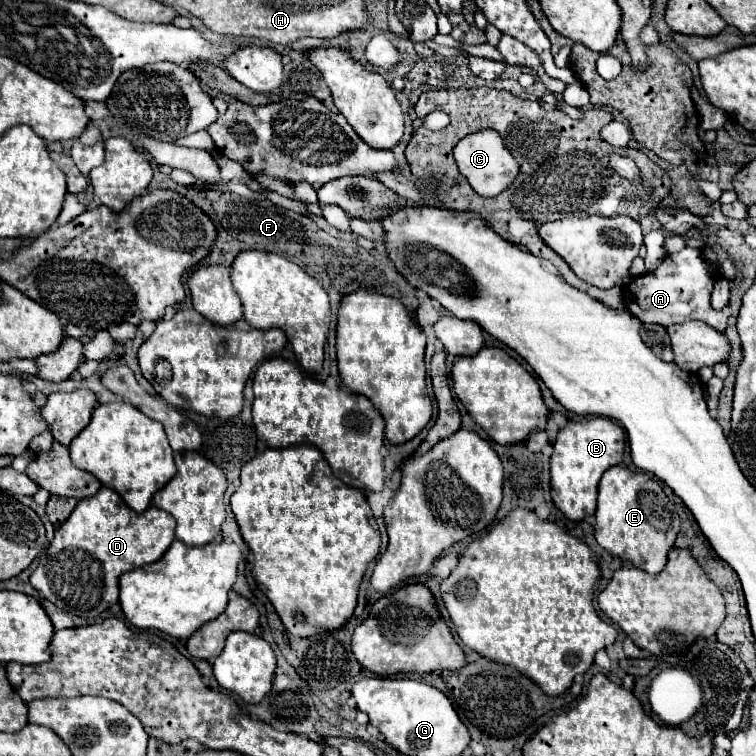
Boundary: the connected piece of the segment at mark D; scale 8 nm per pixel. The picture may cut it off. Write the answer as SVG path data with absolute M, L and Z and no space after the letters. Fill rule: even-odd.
M102 487L96 495L78 501L68 521L64 521L58 527L52 543L46 549L48 559L38 559L38 567L30 575L30 585L38 593L44 593L44 597L50 603L68 611L70 615L92 619L118 603L116 589L118 589L118 577L122 573L158 561L172 545L172 541L174 541L174 517L170 513L158 507L148 507L144 513L136 513L120 499L120 495L116 495L116 491Z

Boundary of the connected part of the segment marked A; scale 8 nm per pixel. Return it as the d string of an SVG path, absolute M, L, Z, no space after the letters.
M686 247L678 253L668 253L656 271L634 277L624 287L624 303L626 309L642 323L656 323L662 327L670 327L690 319L698 319L718 331L724 331L732 311L730 307L724 307L720 311L714 311L710 307L710 293L716 279L718 279L718 271L714 271L706 263L702 251Z

